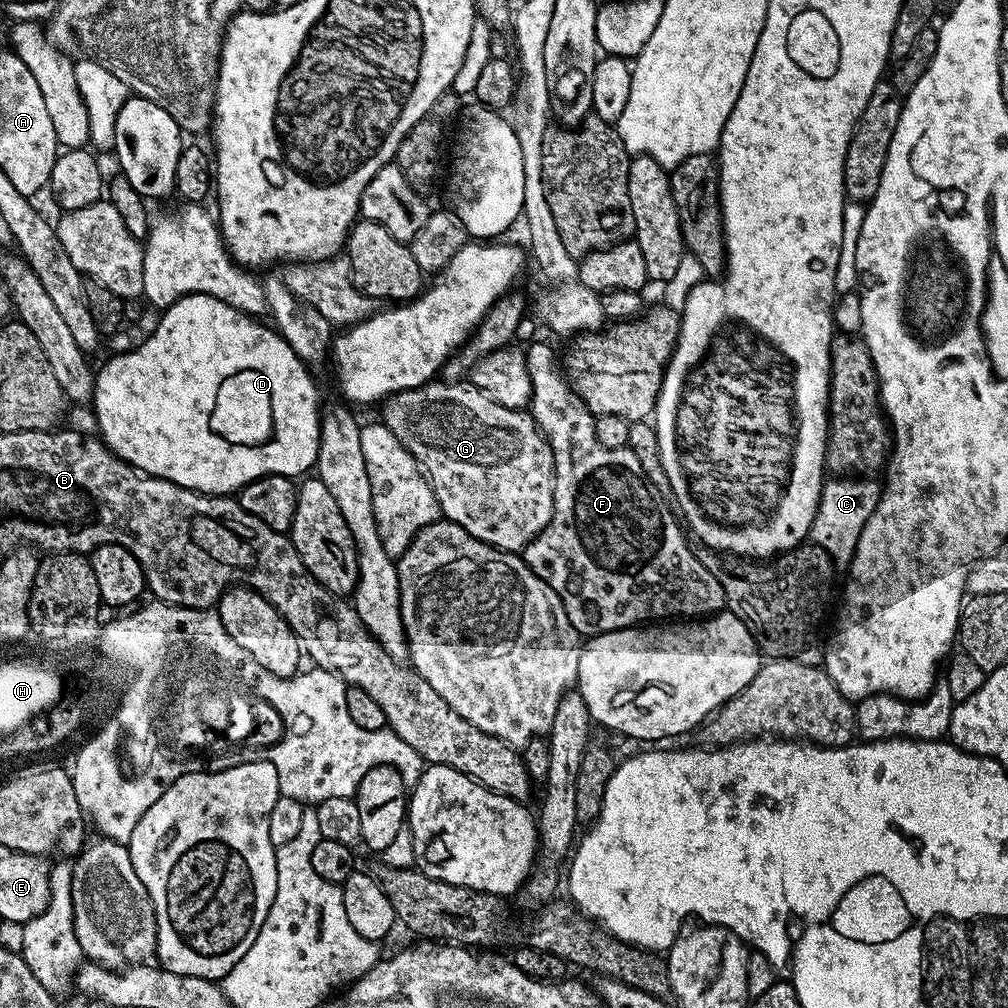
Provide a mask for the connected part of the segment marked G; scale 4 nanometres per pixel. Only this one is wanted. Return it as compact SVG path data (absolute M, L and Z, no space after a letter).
M429 382L420 388L395 392L383 401L383 408L382 422L420 463L443 519L462 526L462 530L490 546L515 553L548 525L554 510L554 454L527 411L502 406L468 382Z

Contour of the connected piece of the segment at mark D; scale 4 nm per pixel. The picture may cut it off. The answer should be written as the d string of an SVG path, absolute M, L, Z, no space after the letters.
M206 294L183 296L169 308L163 309L156 329L137 346L133 352L120 352L112 356L96 372L96 385L92 391L91 407L96 408L96 428L99 439L104 441L109 450L128 464L133 464L140 472L147 476L157 476L163 480L174 482L191 492L202 492L210 496L239 493L251 482L263 476L290 476L300 478L304 471L311 469L316 463L318 446L320 445L320 392L312 381L309 365L294 354L294 350L287 344L275 327L248 316L245 312L234 310L226 302Z

